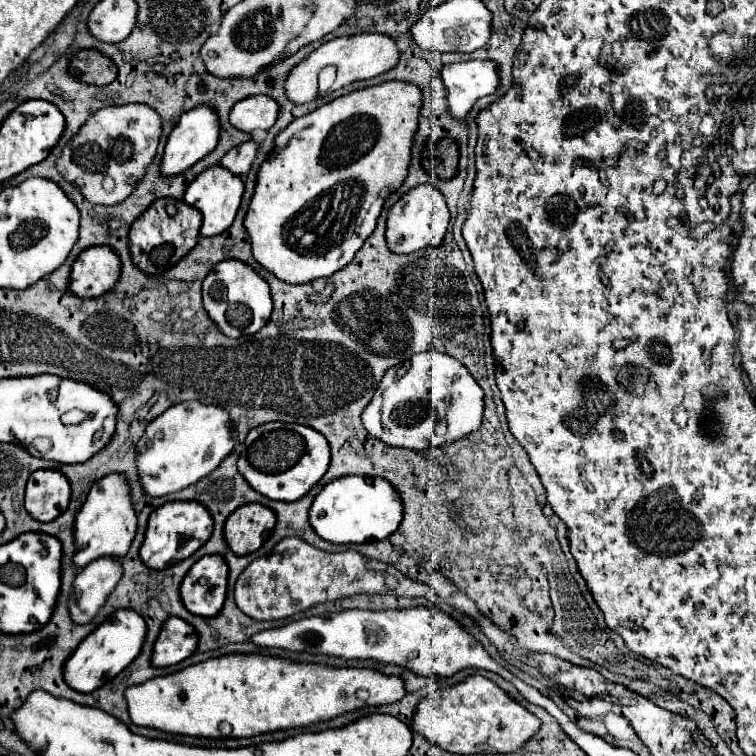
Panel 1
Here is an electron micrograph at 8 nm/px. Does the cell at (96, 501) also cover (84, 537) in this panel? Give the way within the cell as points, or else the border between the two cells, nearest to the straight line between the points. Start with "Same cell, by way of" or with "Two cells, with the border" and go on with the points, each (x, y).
Same cell, by way of (84, 531)

